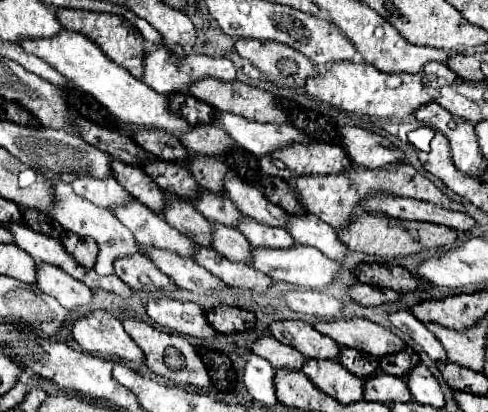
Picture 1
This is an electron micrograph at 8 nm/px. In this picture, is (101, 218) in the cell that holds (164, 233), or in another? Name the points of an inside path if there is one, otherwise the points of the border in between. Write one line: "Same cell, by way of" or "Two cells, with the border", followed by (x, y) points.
Two cells, with the border (111, 210), (114, 216), (134, 235), (140, 252)

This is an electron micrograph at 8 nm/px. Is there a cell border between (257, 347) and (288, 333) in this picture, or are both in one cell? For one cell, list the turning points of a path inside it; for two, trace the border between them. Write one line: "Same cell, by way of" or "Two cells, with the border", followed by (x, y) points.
Two cells, with the border (269, 335), (272, 335), (282, 344), (292, 346), (305, 358)

